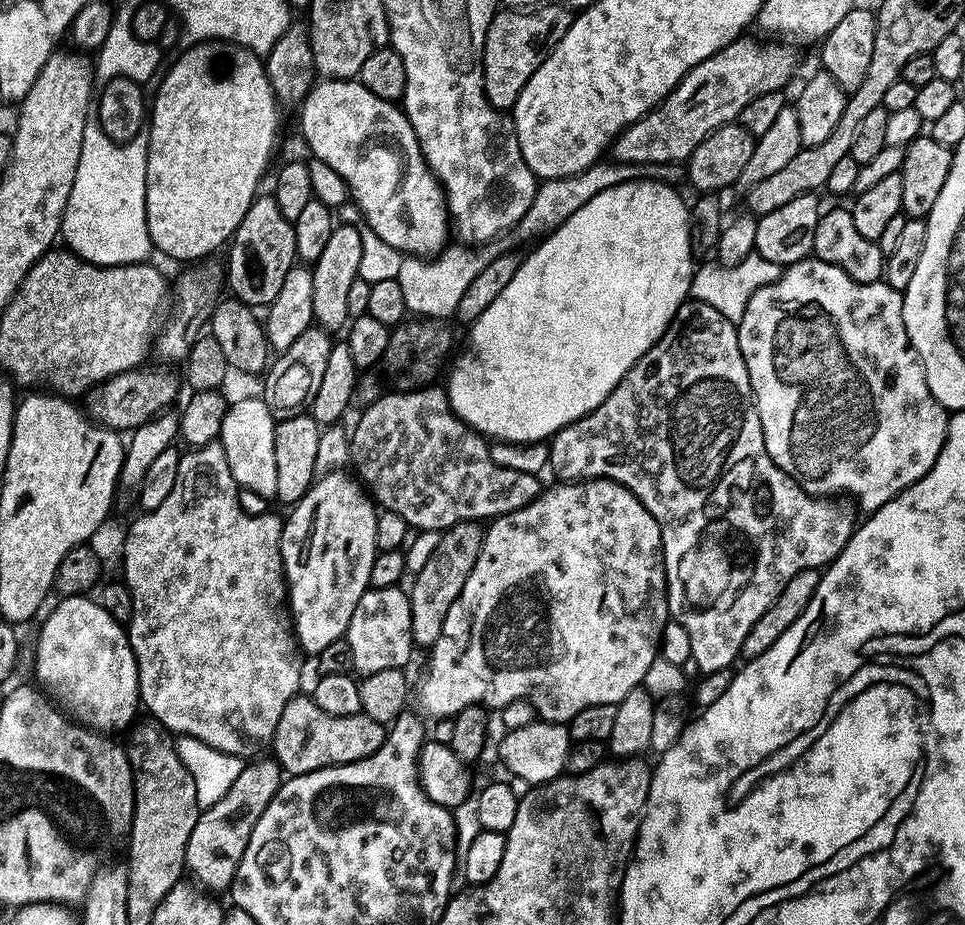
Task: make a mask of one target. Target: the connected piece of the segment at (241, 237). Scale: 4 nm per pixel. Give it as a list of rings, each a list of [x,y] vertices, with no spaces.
[[[257,195],[250,210],[246,210],[242,222],[236,227],[227,249],[226,284],[232,287],[231,295],[235,299],[249,306],[267,306],[274,298],[278,298],[278,290],[282,290],[286,274],[290,274],[297,263],[292,226],[293,221],[282,218],[275,195]]]

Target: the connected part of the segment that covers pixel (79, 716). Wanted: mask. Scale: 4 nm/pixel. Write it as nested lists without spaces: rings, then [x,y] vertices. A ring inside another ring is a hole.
[[[87,595],[65,596],[57,601],[36,636],[36,676],[44,683],[43,691],[61,709],[67,710],[71,719],[86,728],[101,734],[116,734],[112,732],[127,729],[137,719],[136,708],[141,707],[141,702],[138,666],[125,625],[110,618],[110,614]]]

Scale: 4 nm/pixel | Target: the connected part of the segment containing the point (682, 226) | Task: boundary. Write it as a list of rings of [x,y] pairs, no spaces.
[[[638,180],[622,182],[621,185],[611,186],[610,189],[595,194],[594,198],[584,206],[574,210],[568,218],[557,228],[553,229],[535,245],[529,256],[525,255],[520,262],[518,274],[510,278],[506,290],[486,306],[486,310],[470,326],[472,332],[468,336],[468,349],[460,356],[460,361],[452,368],[448,376],[446,391],[448,401],[454,414],[462,422],[466,422],[475,432],[485,438],[505,444],[535,444],[547,441],[555,436],[558,430],[570,426],[576,420],[581,420],[590,414],[602,402],[606,402],[608,395],[622,382],[622,378],[650,350],[660,341],[668,323],[676,317],[676,312],[689,299],[692,291],[692,274],[694,271],[694,257],[690,246],[690,226],[688,225],[689,205],[679,196],[673,185],[662,181]]]

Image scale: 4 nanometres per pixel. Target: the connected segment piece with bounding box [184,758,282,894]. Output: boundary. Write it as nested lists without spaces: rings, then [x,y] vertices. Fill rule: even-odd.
[[[256,758],[251,762],[245,763],[242,774],[238,774],[238,778],[234,781],[234,786],[230,786],[230,790],[226,790],[226,795],[223,796],[222,802],[214,802],[214,806],[201,811],[198,822],[190,834],[190,842],[186,842],[185,869],[190,873],[190,876],[192,872],[193,877],[191,876],[191,879],[201,889],[207,890],[209,893],[220,894],[223,888],[224,891],[231,889],[232,880],[238,870],[238,862],[242,862],[242,854],[246,854],[246,846],[248,845],[250,834],[254,830],[258,818],[262,818],[262,810],[266,810],[266,806],[270,806],[274,794],[282,783],[282,769],[278,761],[274,758],[267,758],[268,760],[260,759],[264,758]]]

